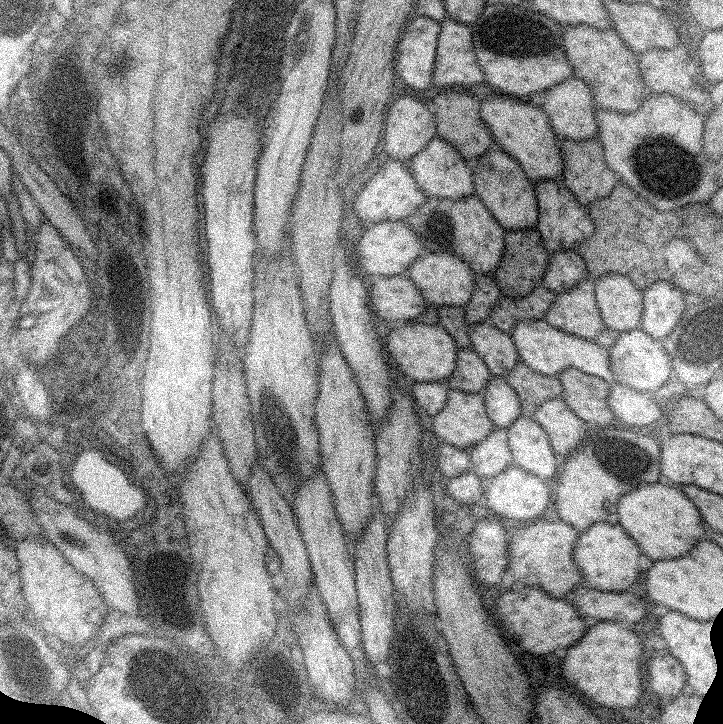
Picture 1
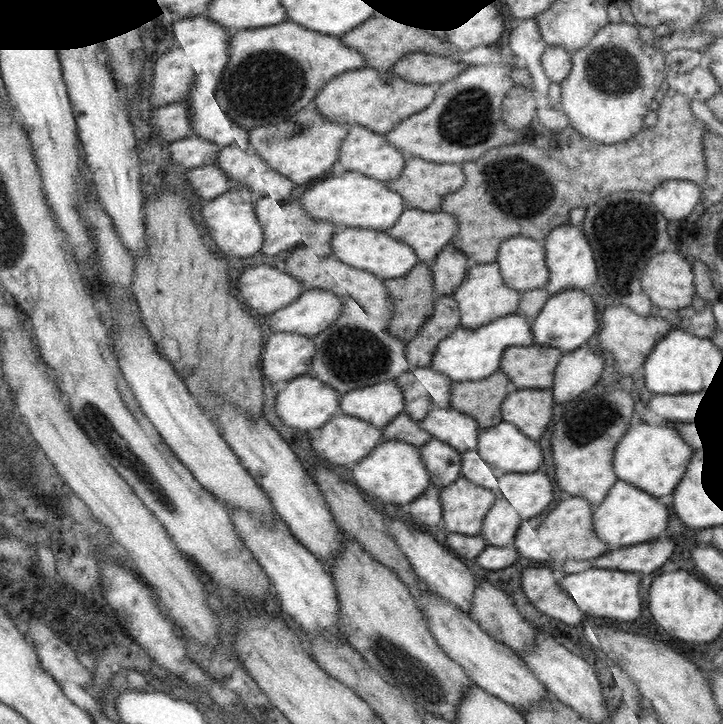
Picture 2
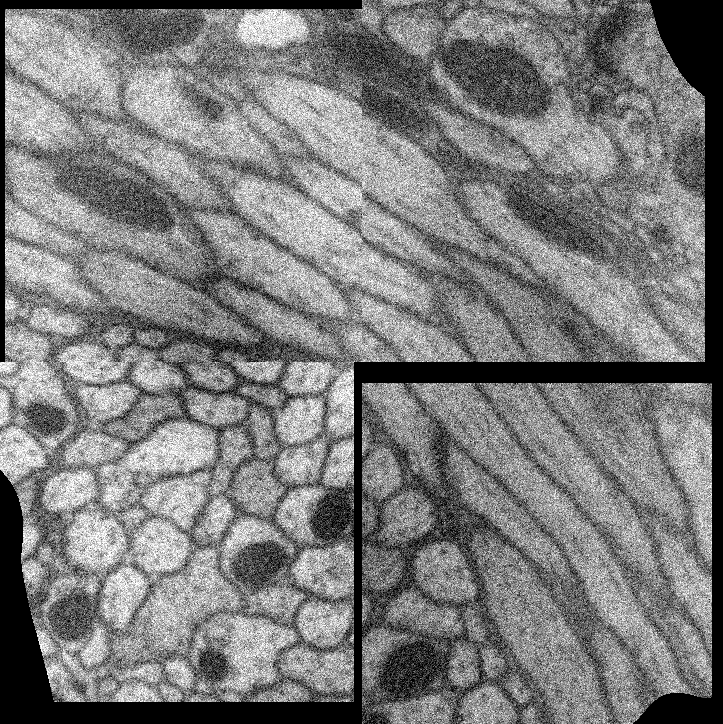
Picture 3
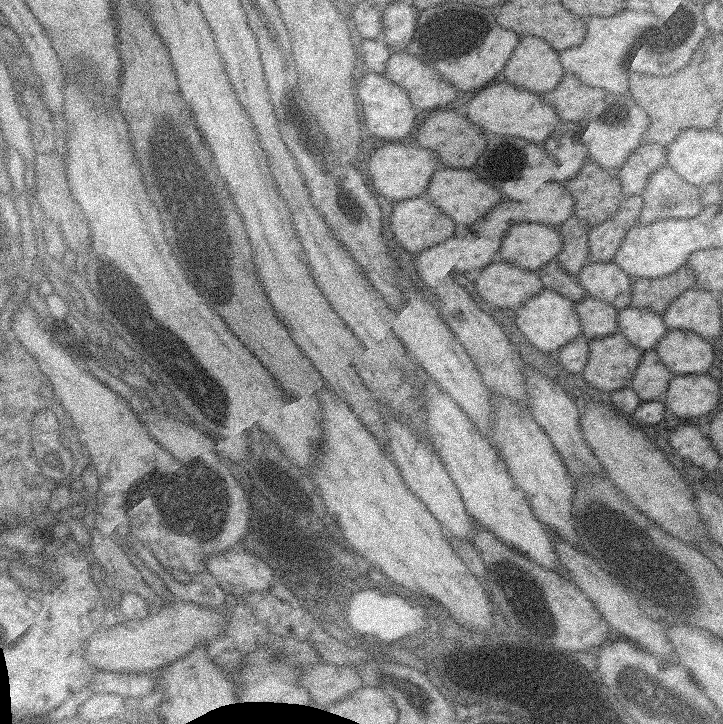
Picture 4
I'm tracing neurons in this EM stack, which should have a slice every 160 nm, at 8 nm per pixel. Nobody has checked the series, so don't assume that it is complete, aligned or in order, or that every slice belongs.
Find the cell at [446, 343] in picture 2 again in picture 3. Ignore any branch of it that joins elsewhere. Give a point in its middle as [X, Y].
[186, 445]

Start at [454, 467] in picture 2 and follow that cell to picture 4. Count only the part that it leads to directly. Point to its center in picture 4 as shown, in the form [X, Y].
[597, 319]

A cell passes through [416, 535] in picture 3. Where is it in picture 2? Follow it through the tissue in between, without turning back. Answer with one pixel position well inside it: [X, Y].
[264, 290]

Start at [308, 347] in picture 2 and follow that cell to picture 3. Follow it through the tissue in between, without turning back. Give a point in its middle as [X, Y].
[381, 473]

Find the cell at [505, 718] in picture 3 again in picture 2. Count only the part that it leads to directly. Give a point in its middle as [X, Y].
[197, 50]

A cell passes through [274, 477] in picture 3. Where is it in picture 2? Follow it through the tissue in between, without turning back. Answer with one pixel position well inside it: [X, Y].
[412, 296]

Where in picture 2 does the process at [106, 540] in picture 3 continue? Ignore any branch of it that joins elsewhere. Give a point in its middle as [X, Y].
[568, 319]

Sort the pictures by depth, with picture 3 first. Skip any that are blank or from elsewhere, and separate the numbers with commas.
3, 4, 1, 2

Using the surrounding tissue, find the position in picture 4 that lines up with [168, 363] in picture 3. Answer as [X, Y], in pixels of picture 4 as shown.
[635, 334]

